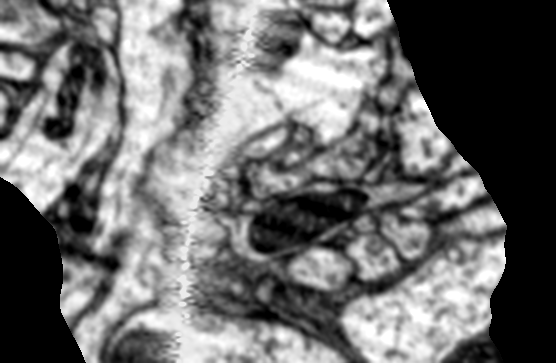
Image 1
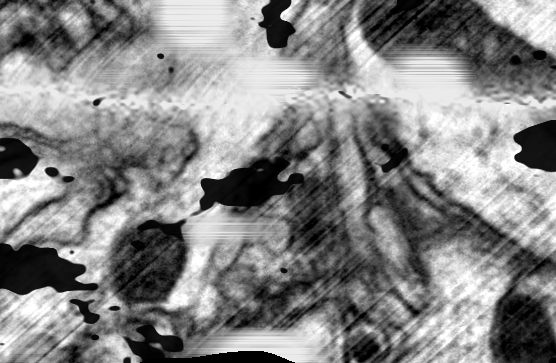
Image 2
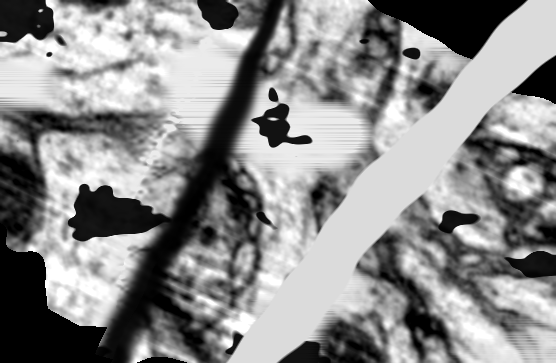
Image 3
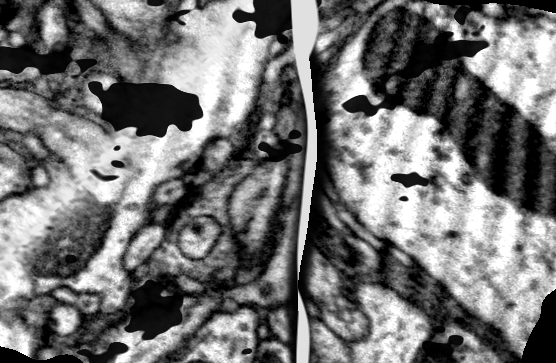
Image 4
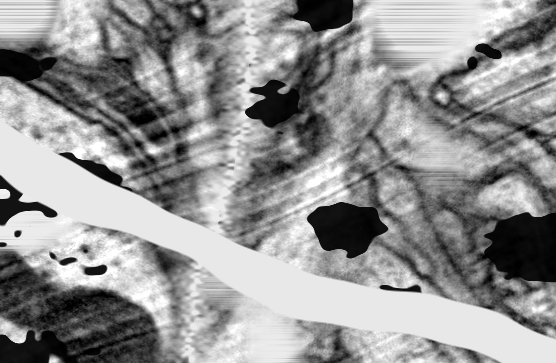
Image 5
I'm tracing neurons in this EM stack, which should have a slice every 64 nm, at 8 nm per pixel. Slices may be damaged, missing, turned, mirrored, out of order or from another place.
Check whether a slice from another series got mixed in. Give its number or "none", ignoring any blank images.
none

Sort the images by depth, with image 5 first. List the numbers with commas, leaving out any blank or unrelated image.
5, 4, 2, 3, 1

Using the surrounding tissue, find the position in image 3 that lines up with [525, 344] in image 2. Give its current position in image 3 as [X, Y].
[1, 207]

